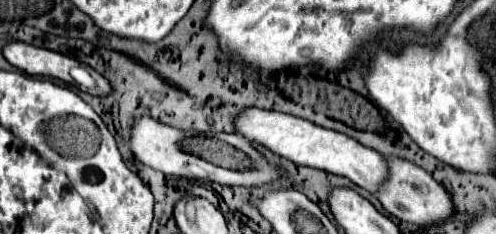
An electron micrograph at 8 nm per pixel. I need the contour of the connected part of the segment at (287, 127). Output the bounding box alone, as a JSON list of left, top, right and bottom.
[234,109,388,195]

